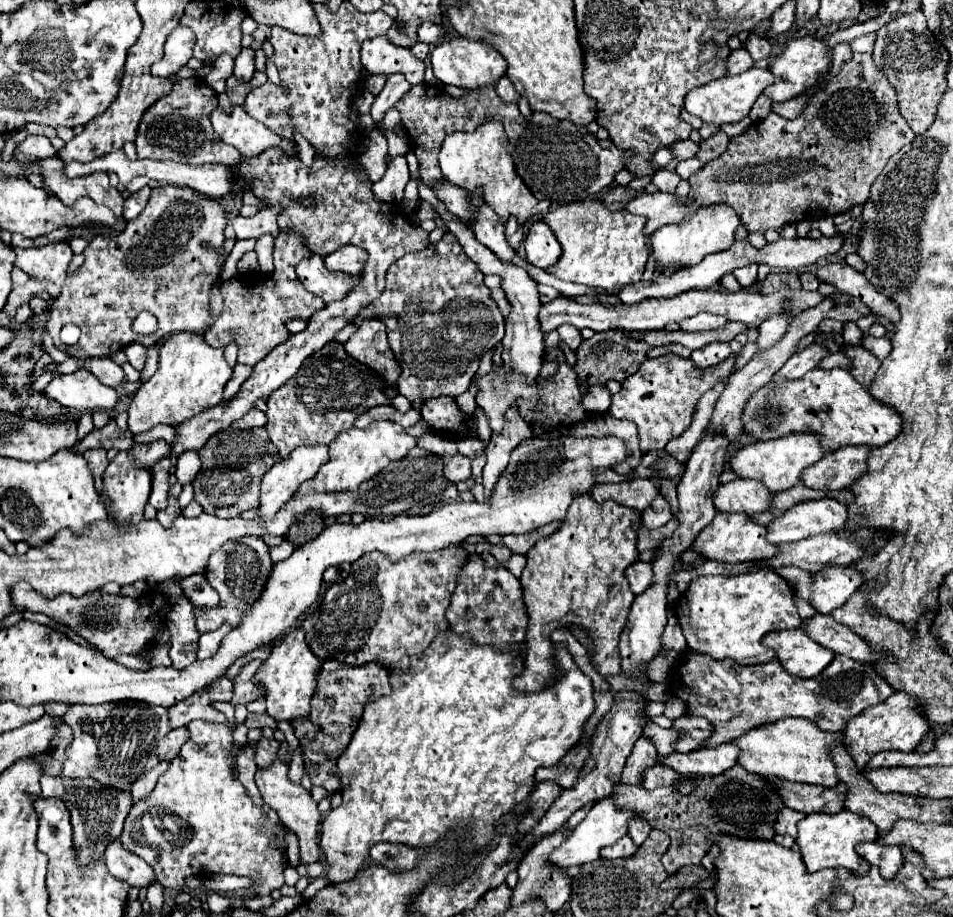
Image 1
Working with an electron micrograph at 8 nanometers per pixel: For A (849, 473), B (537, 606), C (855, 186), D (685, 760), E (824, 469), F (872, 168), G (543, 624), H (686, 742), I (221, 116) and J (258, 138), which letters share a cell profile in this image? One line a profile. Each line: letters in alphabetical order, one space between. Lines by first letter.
A E
B G
C F
D
H
I J

